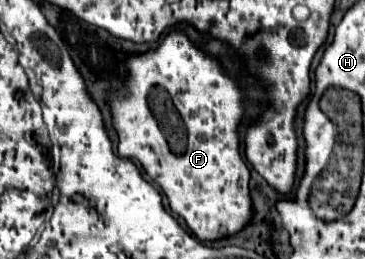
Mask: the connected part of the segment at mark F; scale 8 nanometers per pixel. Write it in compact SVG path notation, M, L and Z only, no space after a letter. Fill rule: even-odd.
M169 33L165 39L161 39L157 51L151 51L147 55L141 55L137 59L131 61L131 77L127 77L127 85L125 85L127 93L111 93L109 95L109 105L113 111L113 125L115 131L119 135L119 155L127 157L127 159L137 159L143 169L147 171L147 175L163 189L163 193L169 199L169 207L175 215L179 215L181 219L185 219L187 227L197 235L197 239L201 241L215 241L221 237L227 237L231 233L241 231L251 217L251 197L249 197L249 169L239 153L239 137L237 137L237 127L239 127L239 119L243 115L243 89L239 87L239 79L235 77L227 77L221 71L219 61L215 61L213 57L205 55L203 51L199 51L183 33Z

